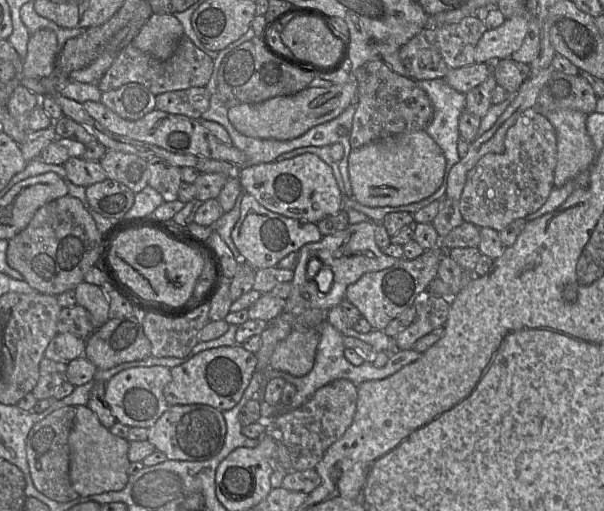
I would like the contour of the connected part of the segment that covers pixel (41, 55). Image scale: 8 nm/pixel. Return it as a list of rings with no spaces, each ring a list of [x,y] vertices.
[[[40,29],[30,35],[27,53],[23,59],[22,77],[42,79],[55,74],[59,52],[56,34],[50,29]]]

